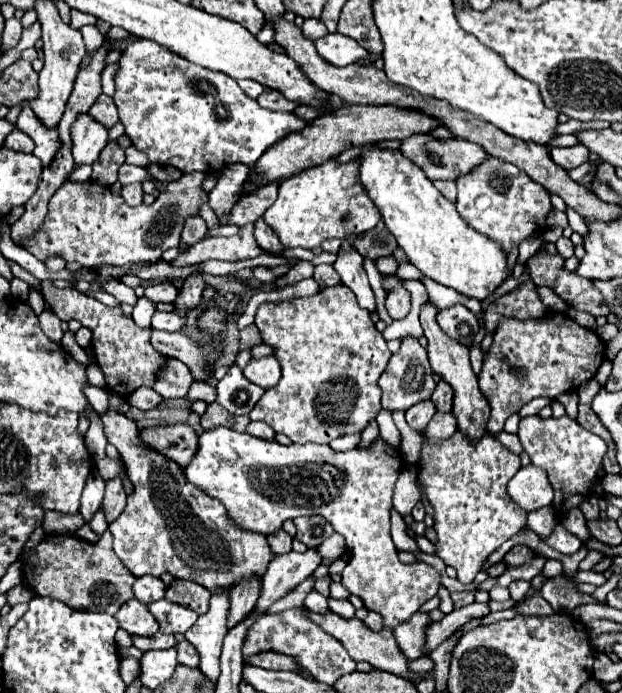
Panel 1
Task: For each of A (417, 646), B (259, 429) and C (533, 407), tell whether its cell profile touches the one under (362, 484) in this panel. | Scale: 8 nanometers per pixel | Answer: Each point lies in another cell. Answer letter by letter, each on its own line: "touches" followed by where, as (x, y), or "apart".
A: touches (405, 620)
B: touches (259, 437)
C: apart

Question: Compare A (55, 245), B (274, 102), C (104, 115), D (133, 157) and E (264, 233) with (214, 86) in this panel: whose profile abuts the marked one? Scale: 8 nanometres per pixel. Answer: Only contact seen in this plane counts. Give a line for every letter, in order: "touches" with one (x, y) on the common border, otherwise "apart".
A: touches (196, 171)
B: touches (272, 109)
C: touches (116, 108)
D: touches (142, 152)
E: apart

